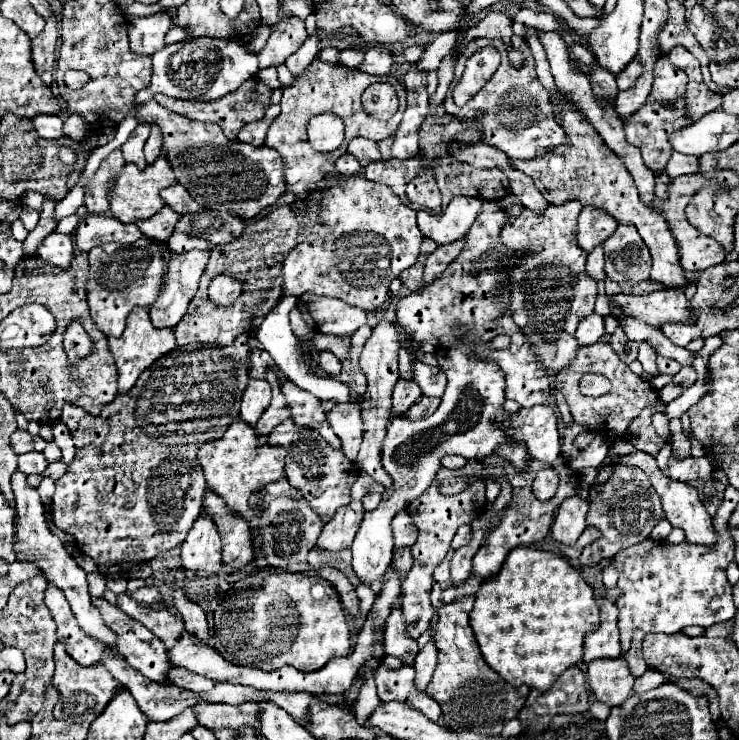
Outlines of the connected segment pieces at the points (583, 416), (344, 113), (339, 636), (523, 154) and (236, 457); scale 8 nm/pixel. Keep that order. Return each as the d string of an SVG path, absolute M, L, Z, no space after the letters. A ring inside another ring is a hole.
M595 343L591 347L579 347L577 349L577 357L559 373L555 373L553 377L553 385L565 399L569 405L569 411L573 415L575 423L583 423L587 425L591 431L601 433L605 437L621 437L627 429L627 425L645 409L645 405L651 405L653 401L657 401L657 391L647 383L641 381L613 351L613 347L609 343ZM583 373L601 373L605 375L609 381L613 381L613 389L607 395L601 397L587 397L579 390L579 381L583 377Z
M313 61L301 75L293 77L293 83L289 87L283 87L283 99L281 99L281 115L277 117L277 121L269 127L265 145L271 149L277 149L283 157L285 163L285 179L287 179L287 187L307 199L309 197L309 187L317 185L321 179L327 179L333 173L335 161L343 155L343 151L347 151L347 141L343 141L343 145L333 151L333 153L313 153L307 137L305 137L305 125L313 115L319 113L335 113L345 121L345 139L353 139L353 137L367 137L373 141L381 141L387 137L393 137L399 129L399 123L403 119L403 111L405 111L405 87L391 75L387 77L375 77L345 65L327 65L321 61ZM371 83L391 83L397 89L399 95L399 111L395 113L395 117L391 117L389 121L377 121L373 117L369 117L363 111L361 105L361 93L371 85Z
M261 571L261 589L281 589L289 601L293 601L293 609L297 609L297 637L293 637L293 645L285 649L285 653L277 653L273 661L269 661L269 671L275 671L283 665L291 665L299 671L317 671L325 667L333 657L347 657L351 651L349 625L337 597L337 591L319 577L307 575L291 575L291 573L263 573Z
M513 37L509 43L511 47L525 53L527 57L525 67L515 69L507 59L507 49L501 45L501 65L495 71L495 75L487 81L487 85L465 107L457 107L453 103L451 87L449 87L445 109L449 115L455 115L465 123L481 117L483 119L483 125L481 125L483 143L493 145L495 149L501 149L509 159L533 159L541 153L547 153L549 149L555 149L557 145L563 145L565 131L557 125L553 117L553 105L549 101L549 93L537 79L535 59L531 55L529 45L525 43L523 37Z
M235 421L221 439L211 441L201 445L199 449L199 463L203 467L205 473L205 481L207 487L217 493L219 497L223 497L225 505L229 507L229 511L233 511L235 515L243 517L249 527L251 527L251 535L253 535L253 555L255 559L265 557L263 545L261 545L261 535L257 533L257 523L253 523L259 517L259 507L249 505L249 497L253 493L259 493L265 489L265 485L279 481L281 477L285 477L285 449L281 447L271 447L271 445L257 445L257 433L253 427L243 425L243 421Z

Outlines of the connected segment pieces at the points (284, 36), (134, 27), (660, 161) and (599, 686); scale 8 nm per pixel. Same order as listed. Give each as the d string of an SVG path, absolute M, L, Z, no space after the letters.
M285 17L281 19L275 27L273 33L262 49L258 53L259 69L267 67L277 67L282 64L291 53L295 53L303 41L307 39L305 23L297 17Z
M167 13L139 17L129 23L131 51L137 55L153 55L165 47L165 35L173 27Z
M665 57L657 59L657 67L653 69L653 89L649 93L649 101L645 103L643 109L639 109L629 121L625 121L625 133L627 141L631 141L635 147L641 149L643 163L651 171L661 171L665 169L669 155L671 155L671 145L669 145L669 135L691 123L685 115L685 87L687 87L687 73L683 69L675 69L665 61Z
M625 657L597 659L587 665L587 677L597 701L621 705L625 697L633 695L635 677L631 675Z

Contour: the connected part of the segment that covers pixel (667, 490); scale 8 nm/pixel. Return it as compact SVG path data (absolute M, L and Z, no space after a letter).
M637 449L620 459L619 457L615 457L615 459L613 459L613 463L637 466L646 473L649 479L651 479L651 483L653 483L655 491L657 491L657 493L659 493L659 497L661 497L663 511L665 511L665 519L667 519L673 527L679 527L679 529L683 529L683 531L685 531L685 541L695 543L695 545L709 545L709 547L713 547L713 545L717 543L717 533L715 533L715 529L713 529L711 517L709 517L709 513L705 511L705 505L701 503L699 493L697 493L697 489L695 489L695 487L691 487L691 485L687 485L687 483L673 481L673 479L665 477L665 475L661 473L661 469L659 469L655 458Z

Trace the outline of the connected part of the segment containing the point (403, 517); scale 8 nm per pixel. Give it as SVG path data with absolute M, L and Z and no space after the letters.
M407 511L397 513L397 517L393 519L393 537L395 537L395 547L411 547L417 541L417 527L413 523L413 519L409 517Z

